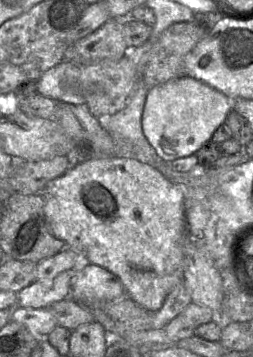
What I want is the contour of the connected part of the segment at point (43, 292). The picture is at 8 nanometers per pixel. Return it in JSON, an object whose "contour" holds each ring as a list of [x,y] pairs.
{"contour":[[[80,266],[66,270],[53,279],[35,280],[17,294],[17,306],[21,308],[47,308],[54,302],[69,298],[71,279]]]}

